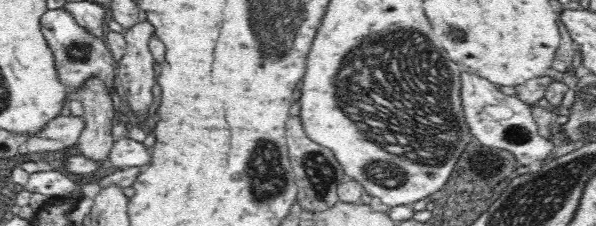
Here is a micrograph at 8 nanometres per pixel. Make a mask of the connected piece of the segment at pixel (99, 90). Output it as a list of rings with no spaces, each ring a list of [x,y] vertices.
[[[92,79],[92,81],[86,81],[84,89],[67,94],[68,100],[78,100],[83,105],[84,129],[77,139],[77,149],[84,154],[84,157],[98,164],[96,178],[113,170],[109,162],[106,161],[116,140],[112,136],[112,127],[114,126],[112,119],[114,119],[115,109],[112,106],[112,98],[106,90],[107,88],[100,79]]]

